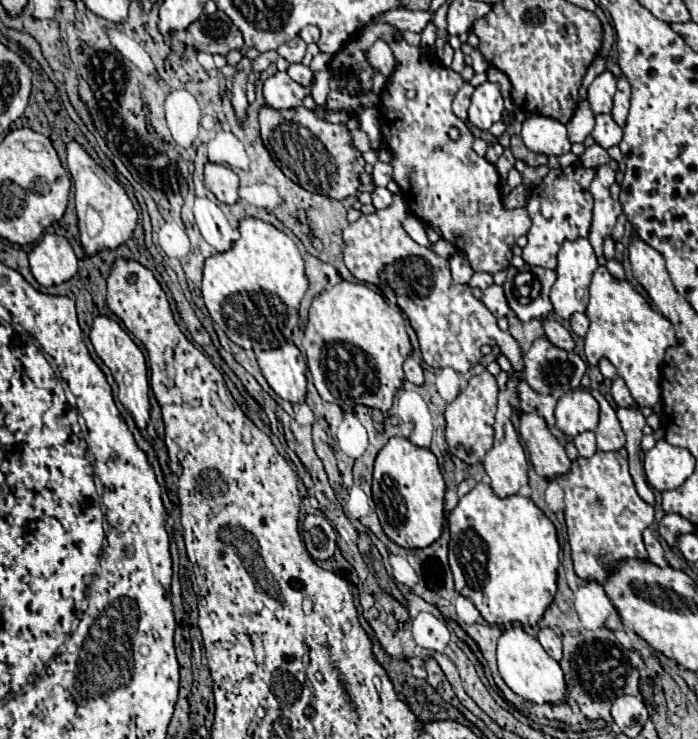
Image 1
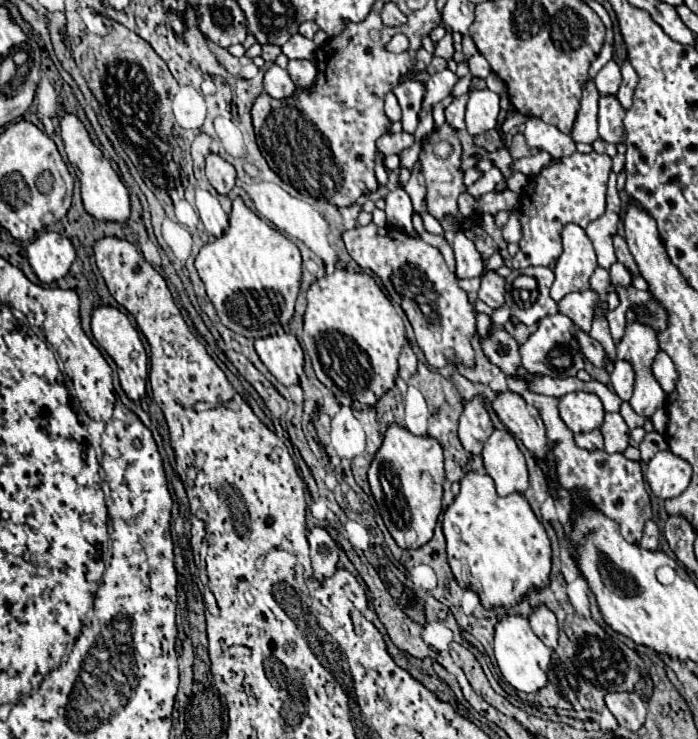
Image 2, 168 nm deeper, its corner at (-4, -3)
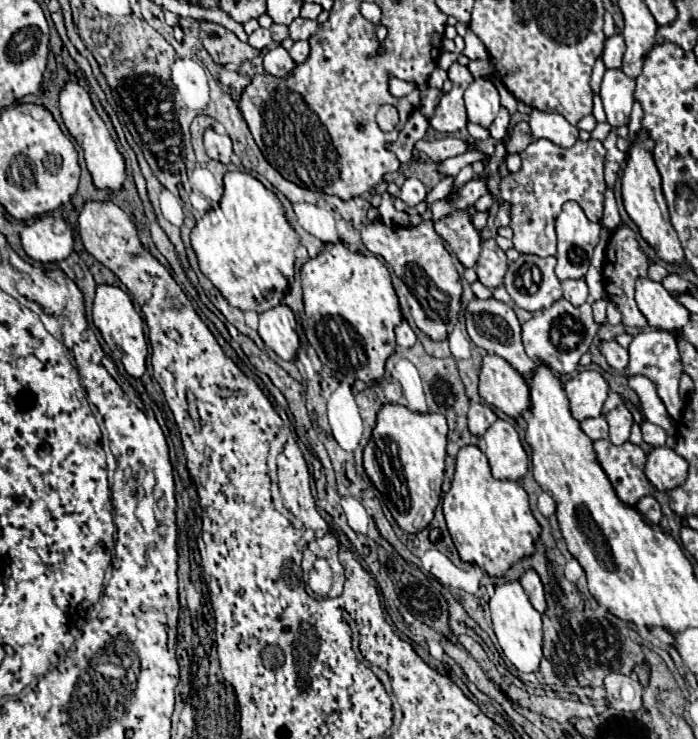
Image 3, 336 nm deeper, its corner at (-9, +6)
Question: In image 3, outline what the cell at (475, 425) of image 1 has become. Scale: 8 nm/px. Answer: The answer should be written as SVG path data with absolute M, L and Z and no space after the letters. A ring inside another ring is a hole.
M472 403L470 405L470 411L468 411L468 429L482 437L484 431L496 421L498 417L494 415L494 411L488 407L488 405L482 405L482 403Z

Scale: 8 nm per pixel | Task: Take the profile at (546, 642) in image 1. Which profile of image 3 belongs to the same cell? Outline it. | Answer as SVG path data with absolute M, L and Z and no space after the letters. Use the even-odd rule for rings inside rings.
M526 569L524 575L520 577L520 583L522 583L524 591L528 593L530 603L534 605L534 609L540 611L540 613L544 613L546 611L546 599L544 599L544 587L540 583L538 573L534 569Z

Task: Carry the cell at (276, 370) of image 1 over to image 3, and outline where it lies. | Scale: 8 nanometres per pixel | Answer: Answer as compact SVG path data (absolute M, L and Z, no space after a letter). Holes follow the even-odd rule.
M280 303L276 305L276 309L260 313L258 333L266 347L270 347L278 357L294 361L300 341L296 335L296 319L288 305Z

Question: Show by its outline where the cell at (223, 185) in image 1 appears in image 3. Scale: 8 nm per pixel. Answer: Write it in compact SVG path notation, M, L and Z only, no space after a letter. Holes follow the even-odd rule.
M206 129L206 131L204 131L204 149L206 149L206 153L208 153L212 159L216 159L216 161L220 161L220 163L224 163L224 165L230 163L232 141L230 141L228 135L220 135L220 133L216 133L214 129Z

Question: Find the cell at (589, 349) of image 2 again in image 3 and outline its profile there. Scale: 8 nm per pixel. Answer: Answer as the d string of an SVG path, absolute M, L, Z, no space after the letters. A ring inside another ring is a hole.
M604 341L600 343L600 349L612 369L624 371L628 367L628 349L620 347L616 341Z

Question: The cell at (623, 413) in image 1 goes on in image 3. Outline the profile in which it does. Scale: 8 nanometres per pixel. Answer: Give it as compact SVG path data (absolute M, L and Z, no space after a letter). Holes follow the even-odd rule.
M490 297L490 299L472 299L464 311L464 323L466 323L466 331L470 335L470 339L474 341L474 345L482 347L486 353L494 353L502 359L506 359L518 373L522 373L526 379L532 377L534 369L538 367L538 361L530 359L524 353L522 347L522 339L520 339L520 323L516 319L516 313L512 311L510 305Z

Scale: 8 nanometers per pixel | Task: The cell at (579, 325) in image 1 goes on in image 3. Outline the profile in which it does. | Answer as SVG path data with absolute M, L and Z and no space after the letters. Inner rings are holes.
M566 279L562 283L562 291L564 291L564 299L568 299L576 307L580 307L582 303L586 303L588 287L586 287L584 279Z

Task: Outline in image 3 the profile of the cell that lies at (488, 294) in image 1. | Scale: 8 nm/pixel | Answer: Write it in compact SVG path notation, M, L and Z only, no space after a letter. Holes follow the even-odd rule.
M486 239L482 243L482 253L480 253L478 263L476 263L478 279L486 287L494 289L494 287L502 285L504 275L506 275L506 269L508 269L508 261L506 261L504 251L496 245L494 239Z

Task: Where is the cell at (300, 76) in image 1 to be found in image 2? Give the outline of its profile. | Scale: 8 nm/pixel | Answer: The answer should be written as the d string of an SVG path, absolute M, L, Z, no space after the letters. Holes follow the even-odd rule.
M289 60L287 72L297 88L311 90L311 82L315 82L315 64L311 60Z

